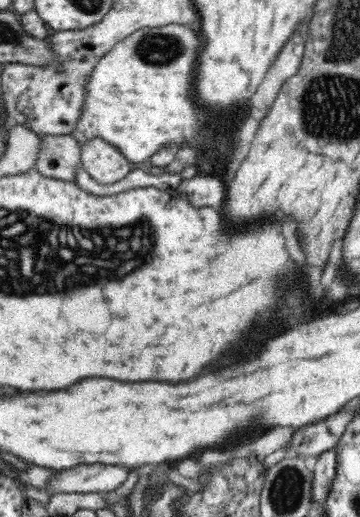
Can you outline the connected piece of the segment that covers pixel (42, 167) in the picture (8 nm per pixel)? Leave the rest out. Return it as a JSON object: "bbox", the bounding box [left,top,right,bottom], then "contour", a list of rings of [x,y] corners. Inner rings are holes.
{"bbox":[36,134,83,182],"contour":[[[72,134],[42,136],[42,148],[36,170],[45,177],[73,182],[77,172],[83,168],[81,145]]]}

